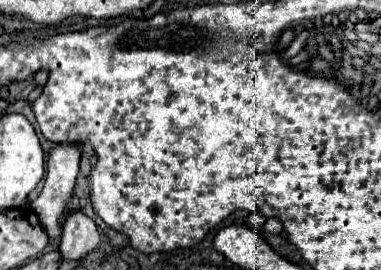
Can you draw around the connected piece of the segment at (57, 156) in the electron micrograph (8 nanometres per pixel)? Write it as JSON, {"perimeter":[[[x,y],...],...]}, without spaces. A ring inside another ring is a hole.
{"perimeter":[[[66,143],[66,145],[56,145],[54,149],[50,149],[44,189],[42,189],[40,197],[30,203],[30,207],[38,215],[42,227],[46,229],[46,233],[50,237],[60,237],[60,233],[62,233],[62,219],[64,219],[66,209],[68,209],[70,201],[72,201],[72,191],[74,191],[74,183],[76,183],[76,175],[78,175],[78,163],[80,163],[78,145]]]}

